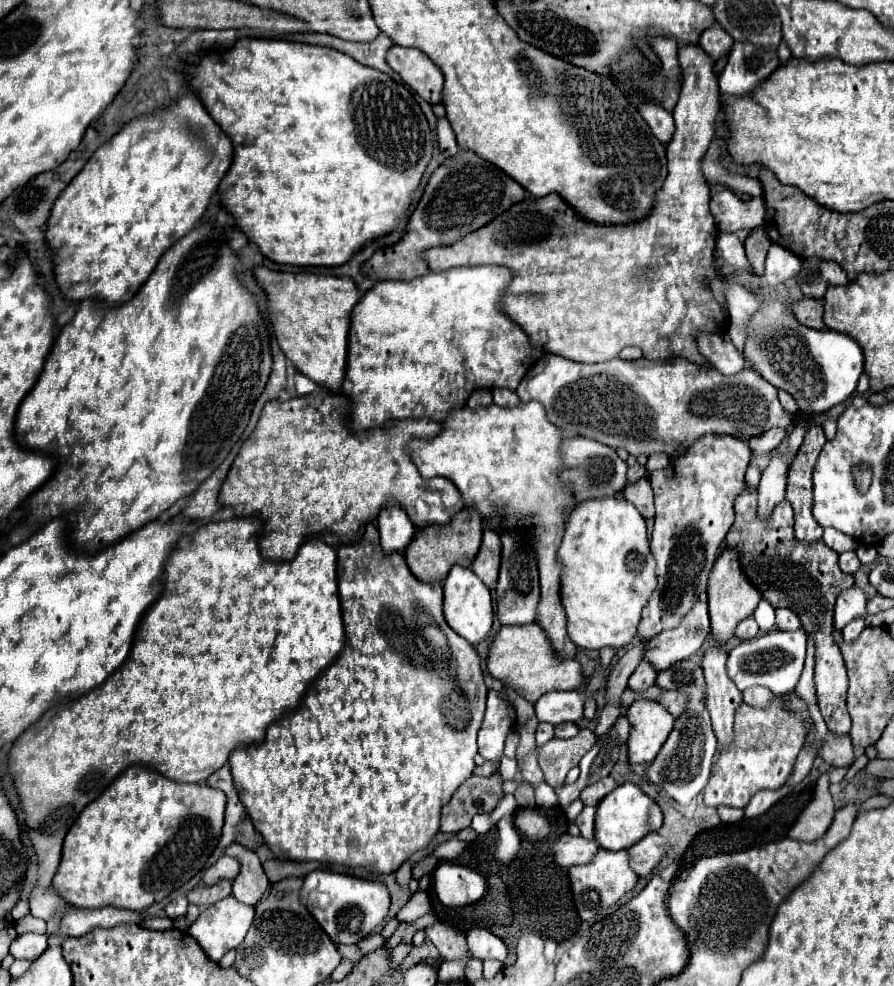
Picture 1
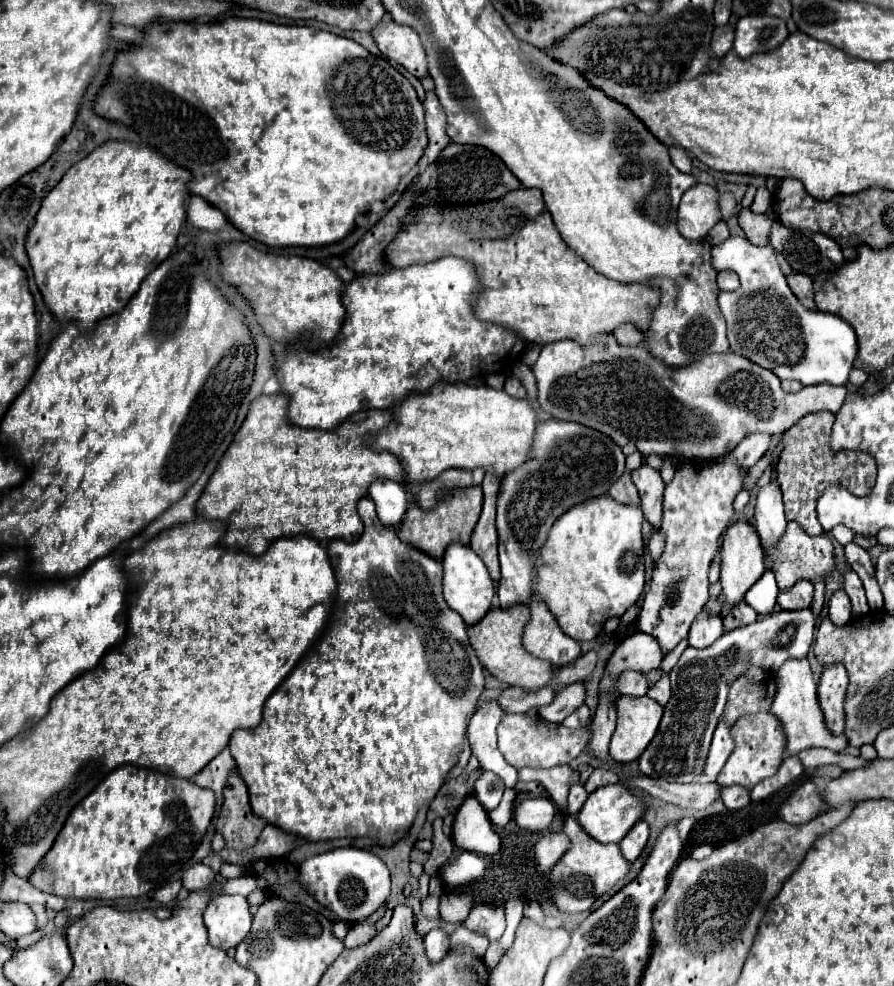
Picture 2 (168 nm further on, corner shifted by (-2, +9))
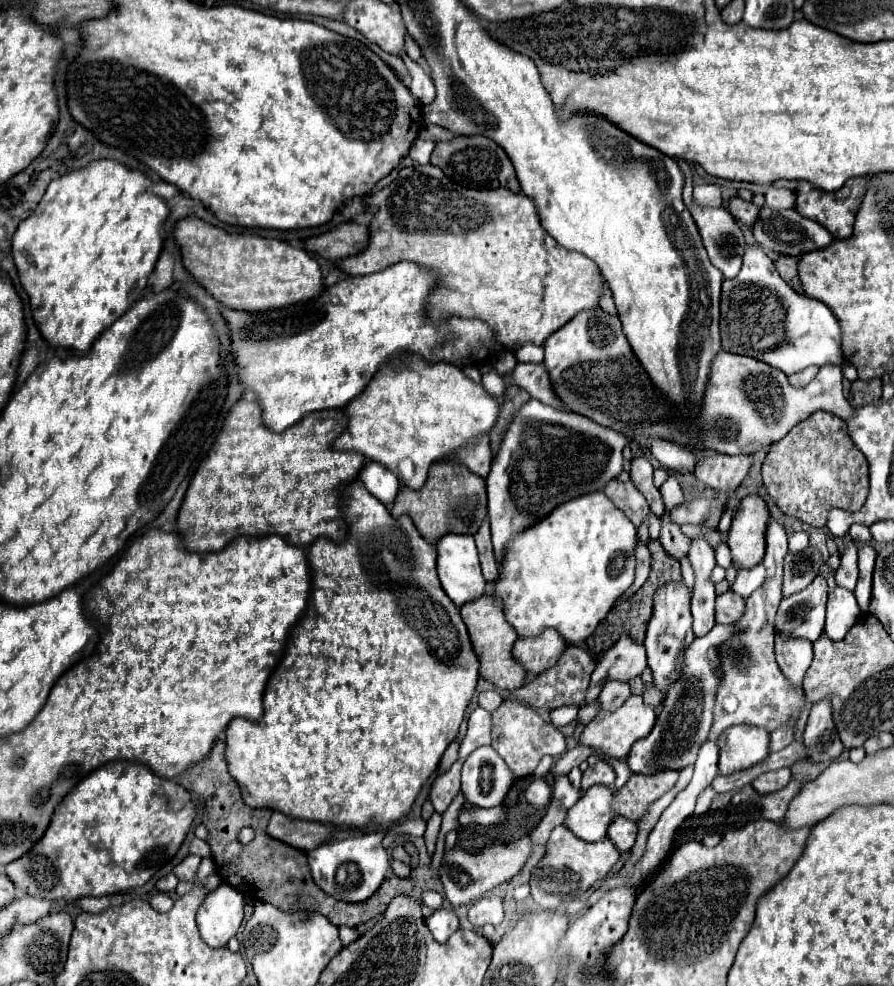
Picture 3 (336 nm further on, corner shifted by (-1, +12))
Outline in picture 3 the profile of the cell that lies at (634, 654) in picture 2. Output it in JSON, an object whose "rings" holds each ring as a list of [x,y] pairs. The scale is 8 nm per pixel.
{"rings":[[[619,637],[619,641],[597,663],[597,667],[591,675],[591,683],[589,683],[585,701],[587,703],[595,701],[603,683],[609,677],[619,679],[619,681],[629,681],[629,679],[641,675],[645,667],[647,667],[647,657],[645,657],[643,645],[631,641],[631,637]]]}

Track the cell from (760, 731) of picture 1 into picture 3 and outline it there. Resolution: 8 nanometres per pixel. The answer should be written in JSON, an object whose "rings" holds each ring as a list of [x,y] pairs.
{"rings":[[[733,725],[721,733],[719,747],[719,773],[743,771],[769,755],[769,733],[755,725]]]}

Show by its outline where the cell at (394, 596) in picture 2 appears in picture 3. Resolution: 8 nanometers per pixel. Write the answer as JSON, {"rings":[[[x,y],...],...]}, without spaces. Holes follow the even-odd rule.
{"rings":[[[359,479],[341,487],[341,501],[345,505],[343,517],[349,523],[349,535],[343,543],[333,543],[333,541],[327,541],[325,537],[321,537],[319,541],[315,541],[309,547],[307,559],[309,559],[309,567],[313,573],[309,607],[307,607],[305,615],[291,629],[291,635],[287,639],[287,649],[283,653],[277,669],[273,671],[273,675],[267,681],[267,689],[263,695],[263,707],[265,707],[263,717],[259,721],[247,721],[247,719],[231,721],[225,731],[225,735],[227,735],[225,753],[227,753],[227,761],[229,761],[229,773],[239,783],[243,801],[249,807],[261,807],[261,809],[265,807],[265,809],[281,811],[293,819],[305,819],[305,821],[315,821],[321,825],[335,825],[335,827],[365,827],[371,823],[387,825],[387,823],[395,823],[395,821],[403,819],[409,813],[423,783],[437,769],[439,759],[445,753],[445,749],[455,741],[459,725],[465,715],[465,709],[475,693],[477,681],[479,681],[479,659],[473,651],[473,645],[469,641],[465,623],[461,621],[459,609],[453,605],[453,601],[447,597],[447,593],[441,589],[441,583],[437,579],[437,567],[435,567],[437,549],[435,549],[435,545],[427,543],[419,535],[419,531],[415,529],[413,521],[407,515],[393,519],[389,515],[387,507],[383,507],[379,499],[375,499],[371,493],[367,493],[365,485]],[[433,635],[437,635],[437,639],[441,639],[439,647],[435,647],[435,643],[431,641]]]}

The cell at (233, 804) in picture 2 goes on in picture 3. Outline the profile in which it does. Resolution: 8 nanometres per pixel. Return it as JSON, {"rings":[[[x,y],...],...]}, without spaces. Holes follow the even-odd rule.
{"rings":[[[217,741],[213,751],[209,753],[209,757],[195,763],[193,767],[189,767],[181,775],[179,783],[185,789],[189,789],[191,793],[195,791],[199,797],[205,795],[205,801],[207,801],[205,825],[209,829],[207,843],[211,845],[213,861],[217,863],[217,875],[225,883],[231,883],[241,893],[249,895],[249,899],[267,901],[281,911],[299,911],[299,909],[301,911],[319,911],[337,927],[339,925],[357,927],[359,923],[365,923],[365,921],[377,917],[379,913],[383,913],[393,897],[397,897],[413,887],[411,879],[399,879],[393,875],[391,879],[385,879],[383,885],[379,887],[379,891],[365,903],[343,903],[343,901],[337,901],[337,899],[325,895],[311,879],[305,853],[265,835],[265,827],[267,827],[267,821],[273,811],[271,809],[253,809],[253,807],[245,805],[239,785],[229,775],[231,773],[227,769],[225,745],[221,741]],[[243,827],[253,827],[257,833],[255,839],[247,845],[243,845],[237,839],[237,835]]]}

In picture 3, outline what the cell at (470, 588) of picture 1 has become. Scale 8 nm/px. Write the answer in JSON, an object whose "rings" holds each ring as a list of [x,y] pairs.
{"rings":[[[451,533],[449,537],[439,539],[439,543],[437,543],[437,573],[439,573],[439,581],[441,581],[443,591],[457,607],[471,603],[485,593],[487,581],[481,575],[477,549],[475,549],[475,541],[471,535],[453,535]]]}

